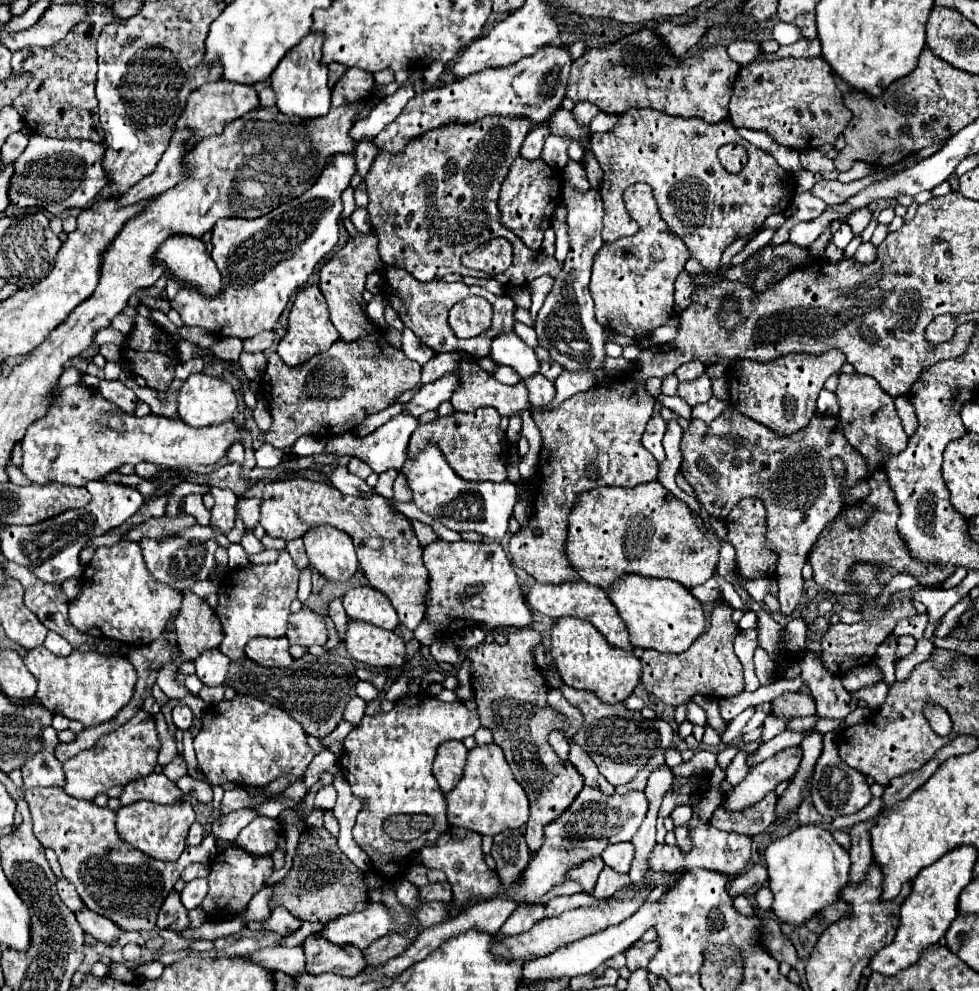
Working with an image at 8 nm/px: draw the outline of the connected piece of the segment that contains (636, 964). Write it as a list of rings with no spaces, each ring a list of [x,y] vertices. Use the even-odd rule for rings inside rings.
[[[636,941],[632,947],[628,947],[626,951],[626,965],[630,971],[636,971],[636,969],[648,969],[648,963],[650,959],[656,955],[658,951],[658,943],[656,941],[650,941],[650,943],[644,943],[644,941]]]

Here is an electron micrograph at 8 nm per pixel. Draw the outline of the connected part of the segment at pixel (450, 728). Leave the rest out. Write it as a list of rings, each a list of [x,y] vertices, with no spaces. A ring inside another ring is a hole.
[[[404,695],[392,711],[380,711],[374,717],[364,717],[344,739],[344,761],[340,761],[342,775],[348,779],[354,797],[368,799],[368,805],[356,817],[354,841],[368,853],[374,869],[386,879],[402,877],[404,869],[390,865],[404,859],[410,851],[434,843],[442,831],[448,829],[446,799],[432,775],[432,763],[438,745],[450,739],[464,739],[474,735],[480,727],[476,711],[470,711],[462,701],[444,703],[426,695]],[[396,813],[424,813],[434,819],[434,827],[416,841],[394,841],[384,829],[382,821]]]

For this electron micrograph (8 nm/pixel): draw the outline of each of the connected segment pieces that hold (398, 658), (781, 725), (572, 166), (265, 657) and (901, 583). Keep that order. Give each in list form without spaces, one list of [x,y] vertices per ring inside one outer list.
[[[350,619],[346,625],[346,649],[348,653],[374,667],[402,667],[404,665],[404,641],[394,633],[370,623]]]
[[[770,715],[766,717],[764,721],[764,731],[762,731],[762,741],[768,741],[770,737],[776,737],[778,733],[782,733],[784,729],[788,727],[788,719],[786,717],[776,717],[776,715]]]
[[[568,161],[564,167],[564,179],[576,189],[576,191],[588,191],[590,183],[586,179],[586,171],[582,167],[582,163],[578,161]]]
[[[254,637],[246,645],[246,655],[266,667],[288,667],[294,659],[288,653],[288,639],[286,637]]]
[[[906,574],[897,575],[889,584],[883,587],[883,592],[877,601],[877,605],[884,605],[892,593],[909,590],[916,585],[918,585],[918,582],[912,576]]]

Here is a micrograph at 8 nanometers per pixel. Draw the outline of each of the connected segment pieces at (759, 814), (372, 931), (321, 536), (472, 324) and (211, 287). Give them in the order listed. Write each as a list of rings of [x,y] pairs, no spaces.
[[[776,791],[768,793],[768,801],[758,801],[752,807],[746,807],[744,811],[728,811],[724,805],[718,805],[710,825],[722,829],[722,831],[734,831],[744,835],[760,835],[772,821],[774,821],[774,807],[776,807],[778,795]]]
[[[368,903],[362,913],[348,913],[330,921],[322,935],[332,943],[352,943],[356,947],[366,949],[372,941],[390,933],[396,927],[396,917],[384,903]]]
[[[320,525],[308,531],[302,539],[310,565],[326,579],[346,581],[356,573],[356,549],[348,533],[330,525]]]
[[[466,297],[450,309],[448,323],[458,337],[476,337],[490,327],[492,307],[484,297]]]
[[[174,235],[158,249],[156,261],[166,263],[172,275],[204,295],[218,295],[218,291],[222,291],[220,271],[200,239]]]

